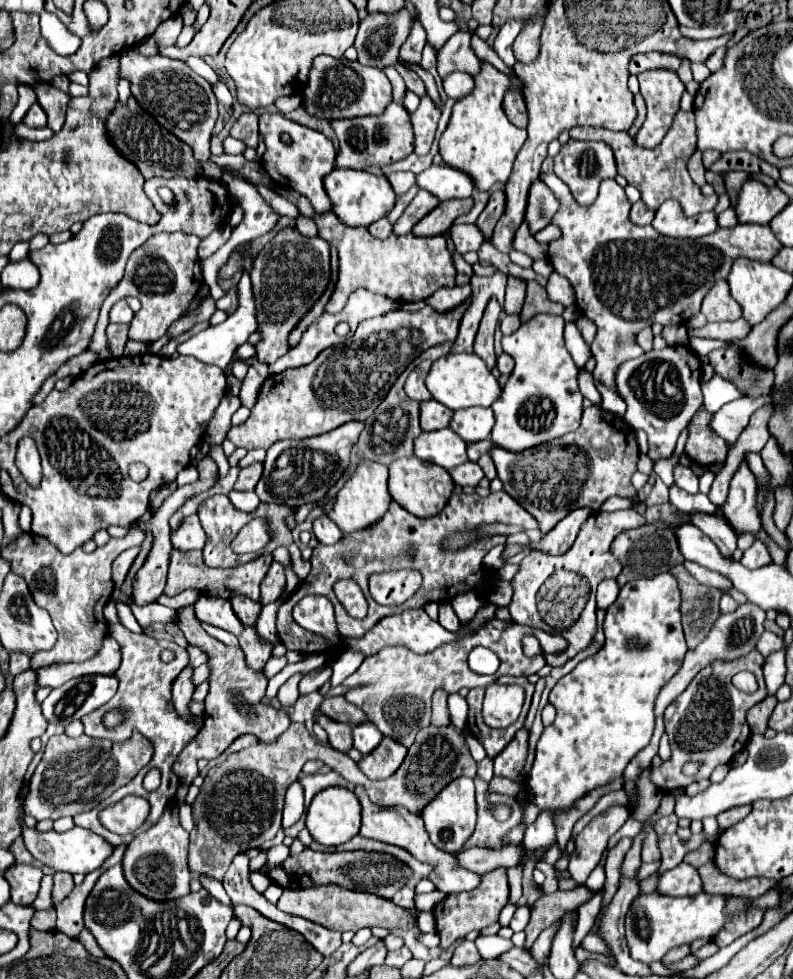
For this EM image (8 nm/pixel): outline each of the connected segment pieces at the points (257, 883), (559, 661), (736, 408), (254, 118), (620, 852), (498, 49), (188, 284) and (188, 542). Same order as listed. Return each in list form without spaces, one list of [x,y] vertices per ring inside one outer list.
[[[254,872],[254,874],[250,874],[250,884],[252,884],[252,888],[256,888],[256,892],[264,894],[264,890],[272,884],[272,880],[260,872]]]
[[[590,596],[580,616],[574,620],[574,624],[570,624],[564,632],[560,632],[560,636],[568,640],[568,648],[560,656],[548,656],[546,664],[550,668],[564,666],[570,658],[574,658],[580,650],[584,650],[590,644],[590,640],[594,638],[594,632],[596,632],[596,600],[592,600]]]
[[[776,388],[766,394],[766,396],[758,396],[758,398],[740,398],[740,400],[734,400],[734,402],[728,402],[724,404],[714,416],[712,420],[708,422],[710,430],[714,434],[718,434],[720,438],[726,440],[728,448],[732,448],[738,440],[738,436],[742,434],[742,430],[748,426],[750,422],[750,416],[766,406],[766,404],[772,404],[772,398],[774,398],[774,392]]]
[[[244,112],[230,128],[230,136],[244,140],[247,147],[256,149],[258,145],[258,114]]]
[[[620,840],[614,848],[608,850],[608,856],[606,856],[606,884],[604,884],[604,908],[610,904],[612,896],[616,894],[616,888],[618,888],[618,882],[620,882],[620,866],[622,866],[622,860],[624,860],[624,854],[628,852],[630,848],[630,840]]]
[[[510,20],[510,22],[506,22],[502,28],[500,28],[500,32],[498,32],[498,36],[496,36],[496,40],[494,40],[494,52],[508,64],[508,66],[514,66],[516,64],[516,58],[514,58],[514,54],[512,54],[512,42],[514,42],[514,38],[518,36],[518,32],[524,28],[524,20]]]
[[[162,232],[148,238],[140,248],[136,248],[128,260],[126,274],[120,284],[108,294],[106,300],[122,300],[124,296],[136,296],[142,302],[138,314],[130,322],[130,340],[152,344],[166,334],[170,324],[182,316],[188,304],[194,300],[202,288],[202,270],[198,258],[200,238],[180,232]]]
[[[196,514],[182,518],[180,526],[172,530],[172,544],[178,550],[202,550],[206,542],[206,532]]]

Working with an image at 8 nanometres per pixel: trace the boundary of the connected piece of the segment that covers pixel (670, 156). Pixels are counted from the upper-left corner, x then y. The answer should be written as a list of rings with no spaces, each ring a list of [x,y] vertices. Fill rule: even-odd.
[[[678,112],[668,134],[656,148],[640,148],[628,132],[612,132],[606,128],[592,128],[592,126],[576,126],[570,130],[570,138],[574,140],[596,140],[604,142],[612,148],[616,164],[618,164],[618,174],[622,174],[628,184],[640,190],[644,204],[656,212],[660,204],[668,198],[674,198],[680,202],[682,210],[686,216],[696,216],[700,212],[708,212],[716,206],[716,194],[714,196],[702,196],[700,188],[692,182],[686,162],[696,150],[696,122],[694,122],[694,112]]]

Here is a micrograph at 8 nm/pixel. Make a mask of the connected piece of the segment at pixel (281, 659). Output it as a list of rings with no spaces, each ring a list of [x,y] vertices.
[[[270,656],[270,660],[268,660],[266,666],[264,666],[264,672],[266,672],[266,676],[270,678],[270,676],[278,674],[284,666],[286,666],[286,656]]]

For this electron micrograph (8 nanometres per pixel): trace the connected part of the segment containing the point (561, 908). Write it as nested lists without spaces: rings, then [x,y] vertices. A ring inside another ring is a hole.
[[[578,886],[576,890],[570,890],[570,892],[558,890],[550,896],[544,894],[542,898],[538,898],[532,906],[532,918],[524,930],[526,932],[526,948],[530,948],[534,944],[534,940],[538,938],[538,934],[544,928],[548,928],[558,916],[562,916],[568,910],[574,910],[576,906],[584,904],[592,896],[594,894],[590,894],[586,886]]]

